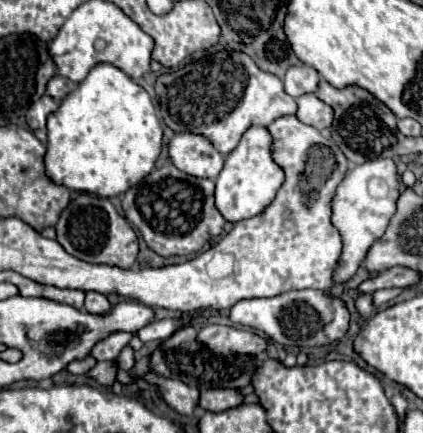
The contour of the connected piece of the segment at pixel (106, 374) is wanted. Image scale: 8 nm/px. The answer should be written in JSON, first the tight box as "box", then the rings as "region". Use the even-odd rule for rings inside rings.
{"box":[88,361,118,389],"region":[[[98,361],[96,367],[90,369],[88,377],[94,379],[98,385],[110,389],[114,385],[114,381],[116,381],[116,369],[118,367],[116,367],[114,361]]]}

